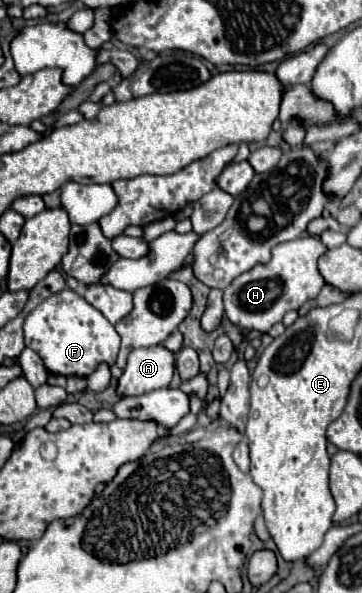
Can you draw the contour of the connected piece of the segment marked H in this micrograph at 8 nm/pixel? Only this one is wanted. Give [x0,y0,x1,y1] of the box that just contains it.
[225,236,327,332]

